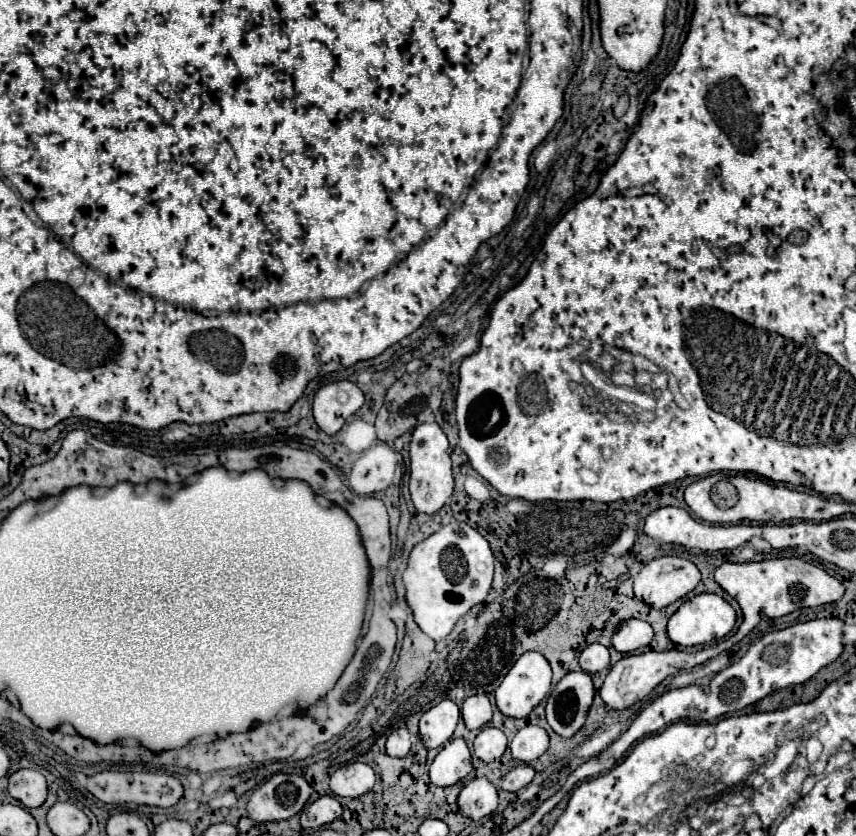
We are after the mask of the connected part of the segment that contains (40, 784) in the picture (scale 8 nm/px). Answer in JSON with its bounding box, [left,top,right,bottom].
[9,769,47,807]

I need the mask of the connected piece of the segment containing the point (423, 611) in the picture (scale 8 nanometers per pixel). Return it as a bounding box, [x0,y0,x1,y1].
[403,521,495,641]

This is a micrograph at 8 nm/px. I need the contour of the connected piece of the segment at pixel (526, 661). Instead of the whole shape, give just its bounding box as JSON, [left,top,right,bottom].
[495,651,551,717]

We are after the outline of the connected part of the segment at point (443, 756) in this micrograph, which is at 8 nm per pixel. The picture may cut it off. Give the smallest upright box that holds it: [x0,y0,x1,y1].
[429,739,471,787]

